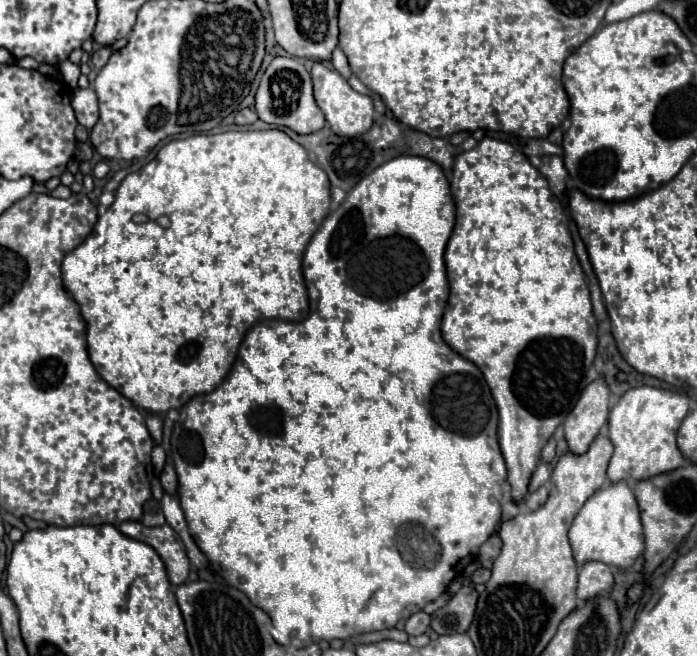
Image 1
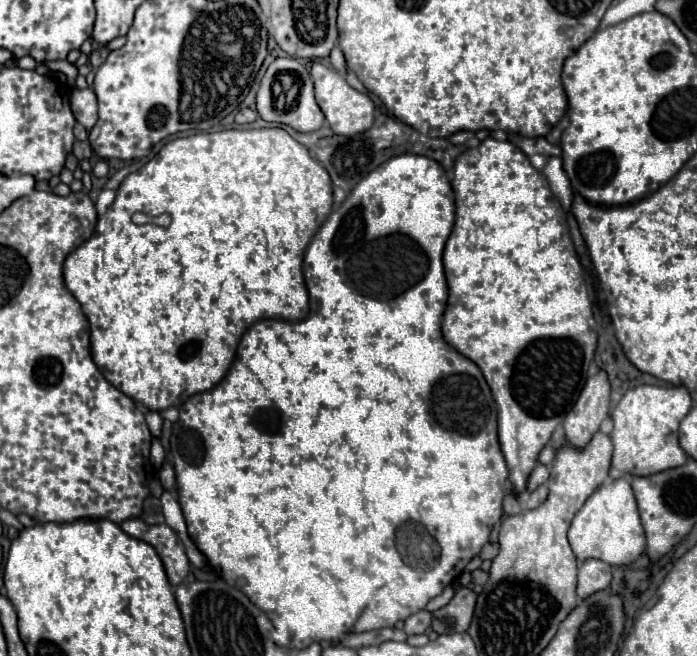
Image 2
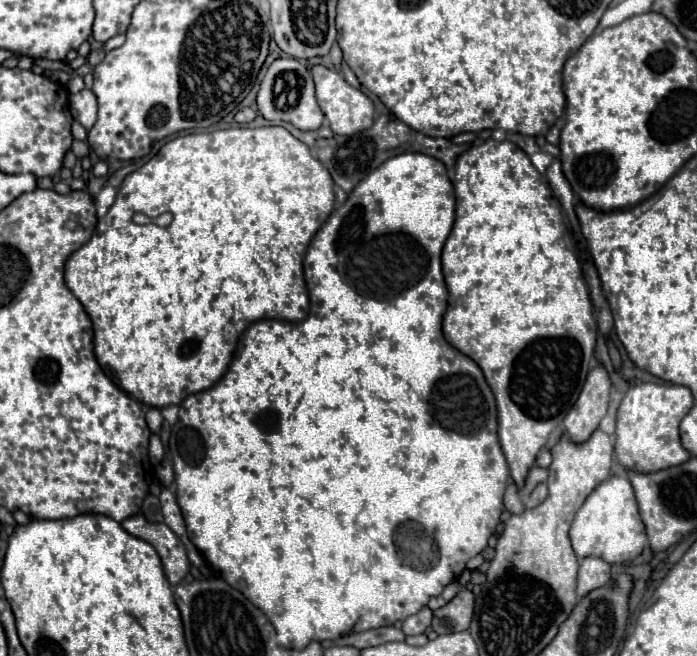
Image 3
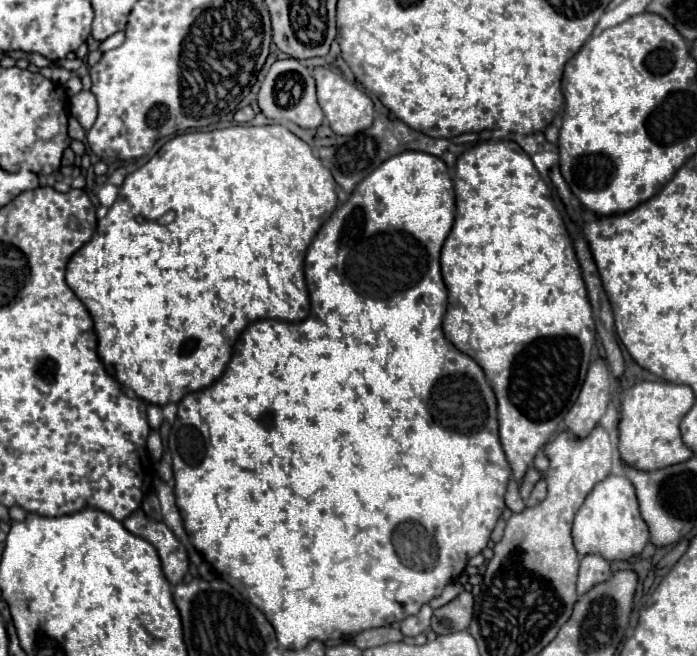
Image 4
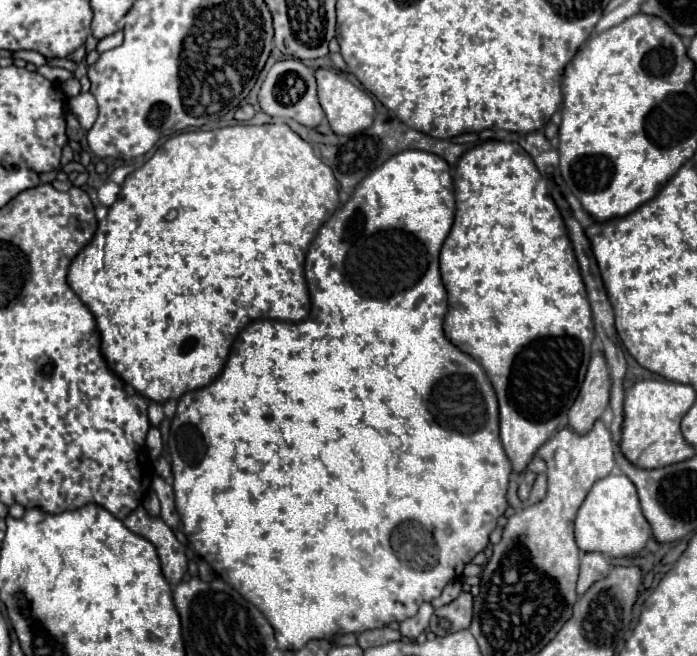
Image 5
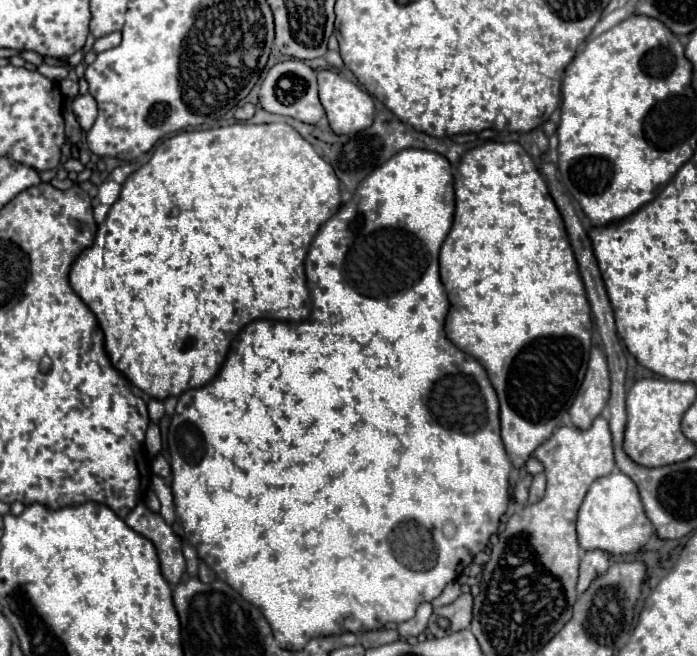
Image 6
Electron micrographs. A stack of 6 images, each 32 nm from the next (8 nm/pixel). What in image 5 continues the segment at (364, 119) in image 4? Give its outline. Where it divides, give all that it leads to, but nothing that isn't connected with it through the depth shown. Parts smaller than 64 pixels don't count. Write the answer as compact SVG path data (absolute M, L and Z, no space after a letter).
M320 68L320 70L316 70L316 80L318 80L318 100L320 100L320 106L324 108L326 118L330 122L330 128L336 134L356 134L356 132L362 132L364 128L372 126L374 102L372 102L372 98L362 88L352 84L348 78L344 78L336 70Z

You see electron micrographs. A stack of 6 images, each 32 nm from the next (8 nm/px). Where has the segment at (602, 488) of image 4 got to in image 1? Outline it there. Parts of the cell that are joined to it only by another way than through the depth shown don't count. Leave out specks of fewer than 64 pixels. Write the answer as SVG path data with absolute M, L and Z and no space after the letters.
M626 480L606 482L594 496L586 500L582 510L576 514L568 538L578 564L584 564L584 560L604 560L604 564L610 566L630 568L644 552L640 512L636 508L636 498L632 496L630 484Z

